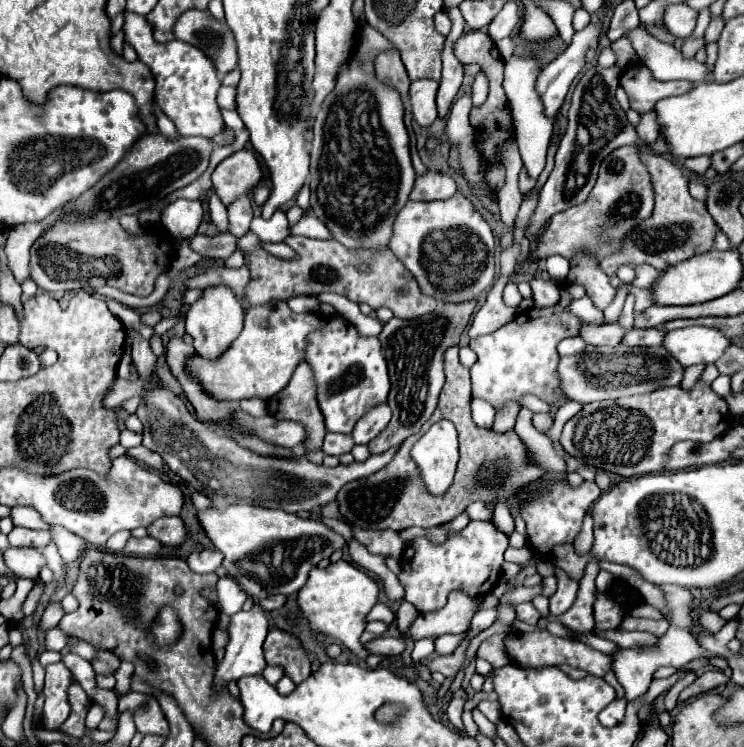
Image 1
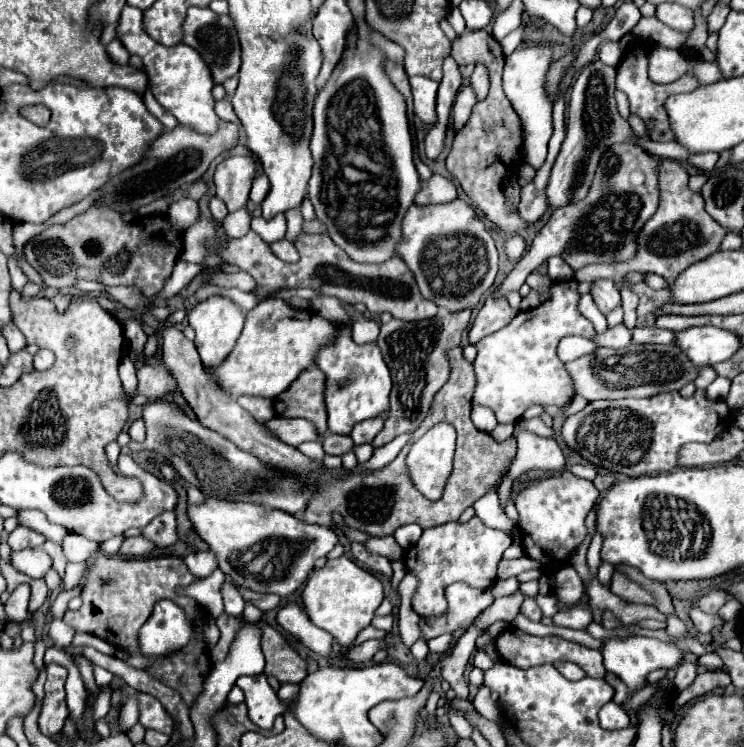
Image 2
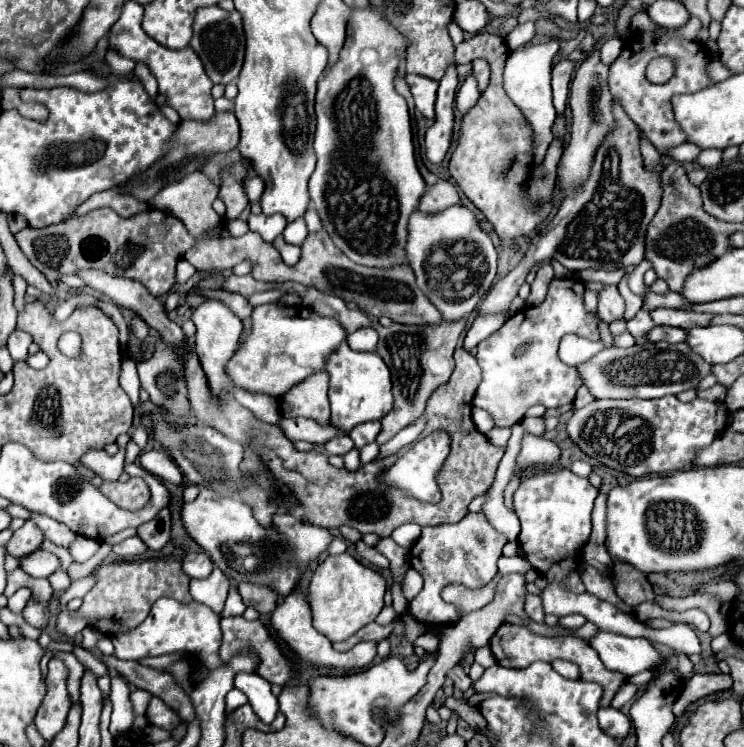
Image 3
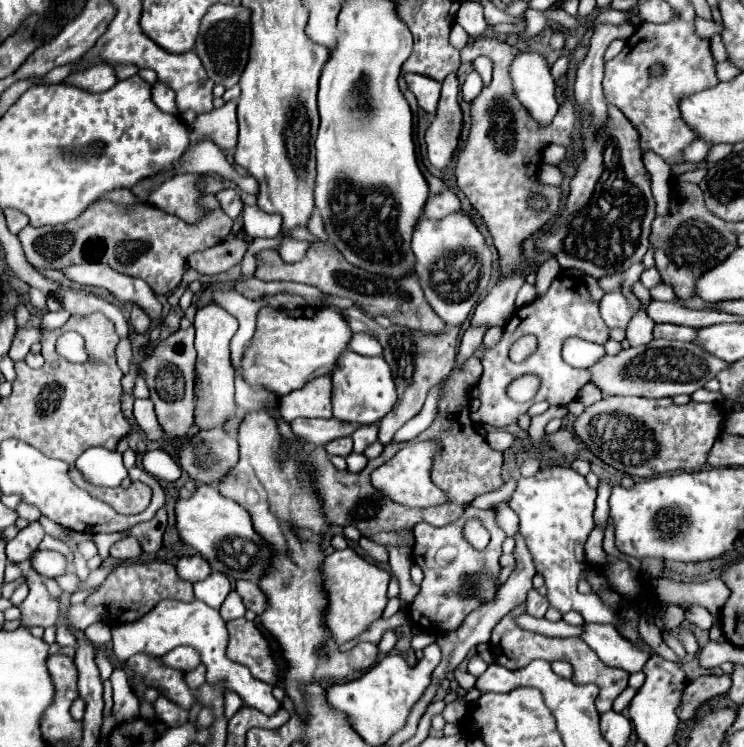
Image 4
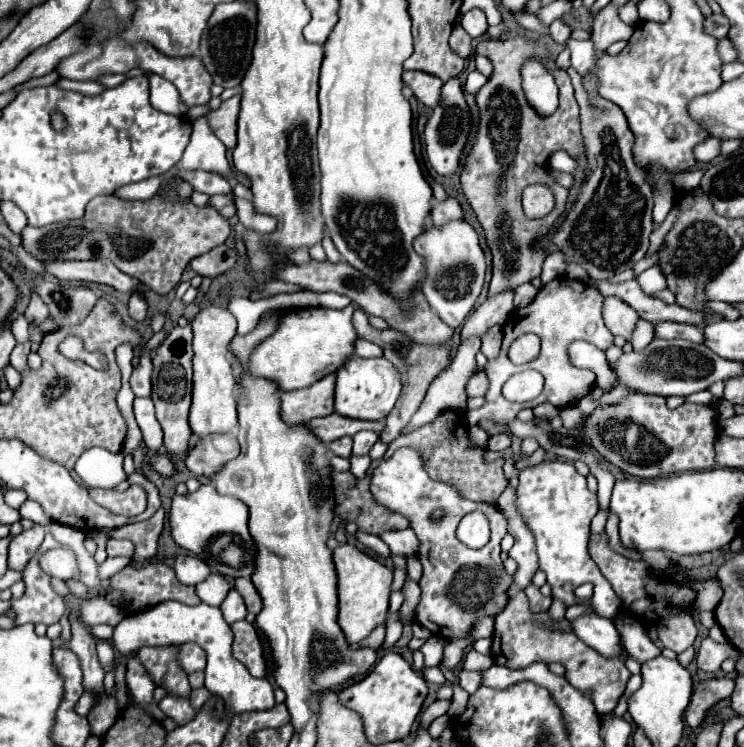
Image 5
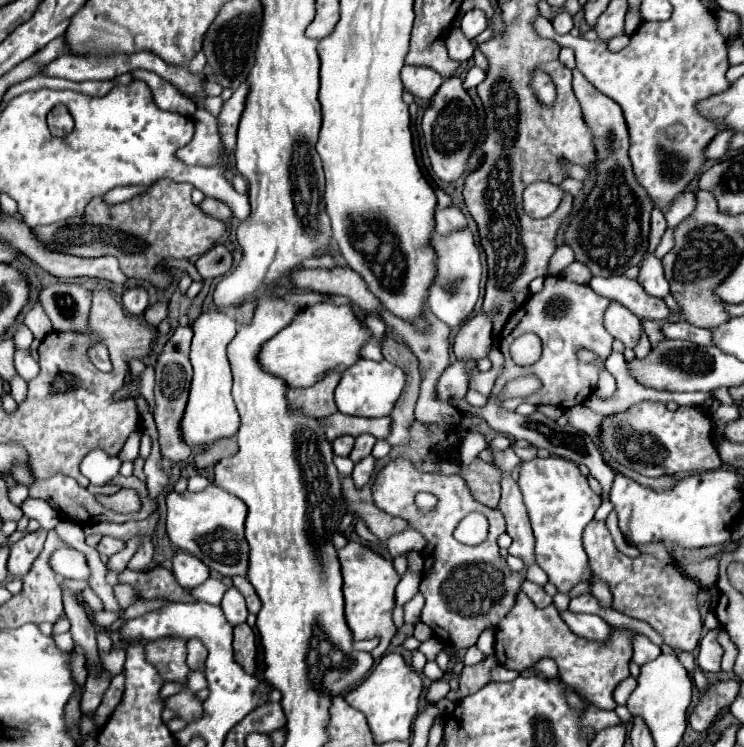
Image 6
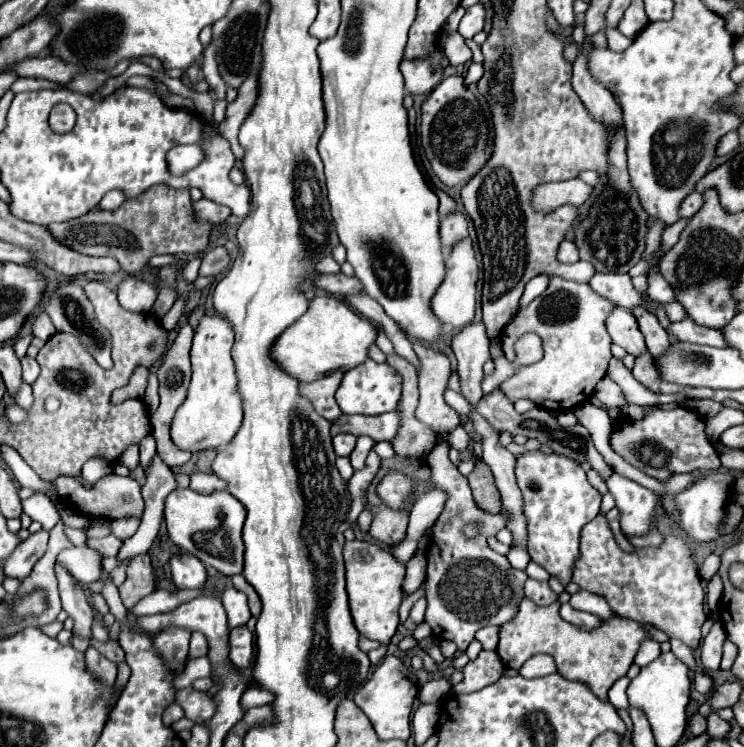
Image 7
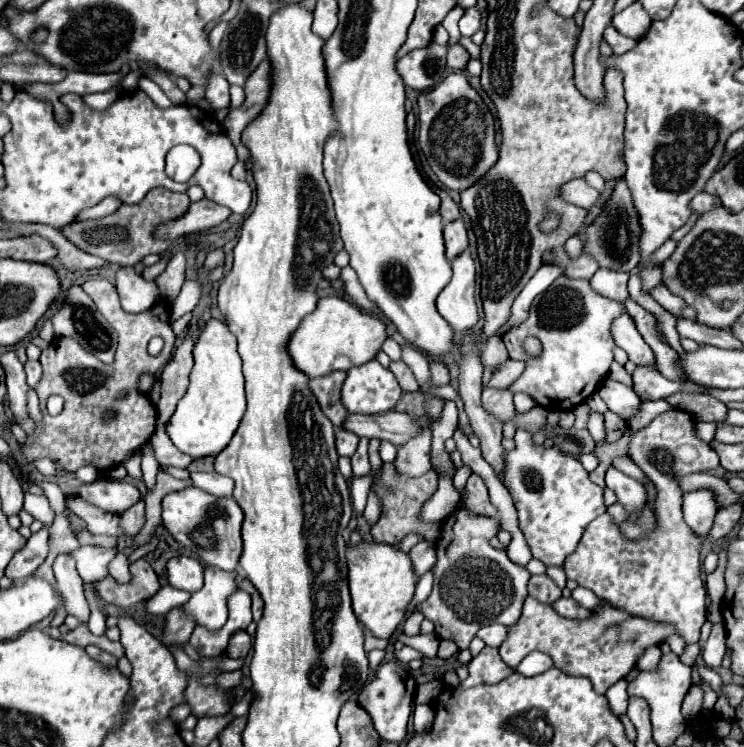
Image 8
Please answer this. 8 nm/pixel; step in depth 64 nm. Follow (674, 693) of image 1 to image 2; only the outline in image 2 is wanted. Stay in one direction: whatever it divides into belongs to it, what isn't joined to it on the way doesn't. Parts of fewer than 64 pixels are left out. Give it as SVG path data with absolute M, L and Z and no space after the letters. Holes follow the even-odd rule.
M684 660L684 664L680 664L680 668L676 670L676 678L672 682L674 684L674 690L676 692L684 690L686 686L690 686L694 682L694 678L696 678L696 664Z

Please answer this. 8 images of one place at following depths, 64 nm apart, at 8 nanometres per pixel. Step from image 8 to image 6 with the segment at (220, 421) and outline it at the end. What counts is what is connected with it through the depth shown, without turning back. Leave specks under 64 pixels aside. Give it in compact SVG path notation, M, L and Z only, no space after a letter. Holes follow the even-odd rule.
M204 312L194 324L190 360L194 366L194 378L190 384L188 404L180 420L182 440L188 446L214 444L220 438L232 438L240 428L240 416L232 398L232 372L226 356L230 340L236 336L236 320L224 312Z

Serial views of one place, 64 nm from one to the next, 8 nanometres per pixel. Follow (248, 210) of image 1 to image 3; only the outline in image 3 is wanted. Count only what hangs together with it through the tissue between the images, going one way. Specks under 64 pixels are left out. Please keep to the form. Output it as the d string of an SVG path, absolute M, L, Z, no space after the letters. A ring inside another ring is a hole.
M236 218L236 220L226 220L226 228L228 228L228 232L230 232L232 236L244 236L244 234L248 232L248 224L246 224L244 220L240 220L240 218Z

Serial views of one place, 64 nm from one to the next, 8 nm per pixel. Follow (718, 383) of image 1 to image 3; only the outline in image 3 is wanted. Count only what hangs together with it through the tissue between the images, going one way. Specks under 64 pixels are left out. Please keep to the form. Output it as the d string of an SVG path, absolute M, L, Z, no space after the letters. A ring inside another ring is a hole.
M716 384L716 386L708 388L708 390L698 390L696 394L698 394L698 398L702 398L702 400L714 400L714 402L724 402L724 398L726 398L726 388L724 388L722 384Z

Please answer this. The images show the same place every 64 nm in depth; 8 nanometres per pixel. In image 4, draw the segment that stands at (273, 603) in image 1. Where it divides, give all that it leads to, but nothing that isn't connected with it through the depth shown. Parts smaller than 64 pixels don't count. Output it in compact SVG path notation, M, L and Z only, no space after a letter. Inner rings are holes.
M238 580L236 582L236 592L242 596L248 610L252 610L256 614L262 614L266 610L266 596L258 588L258 584L254 584L250 580Z

